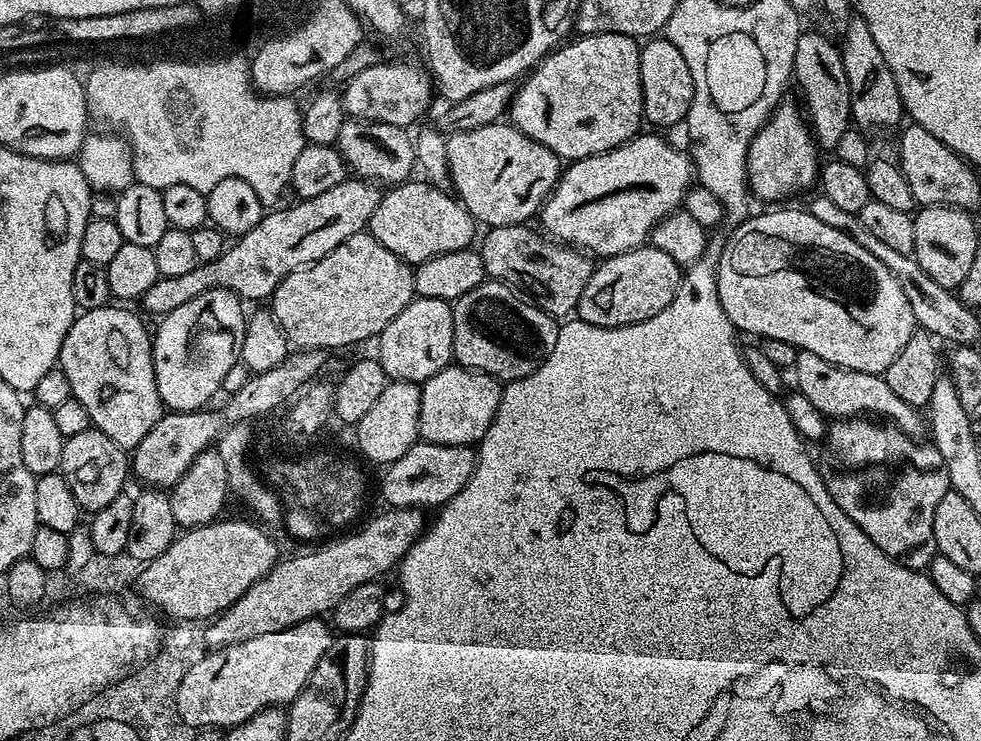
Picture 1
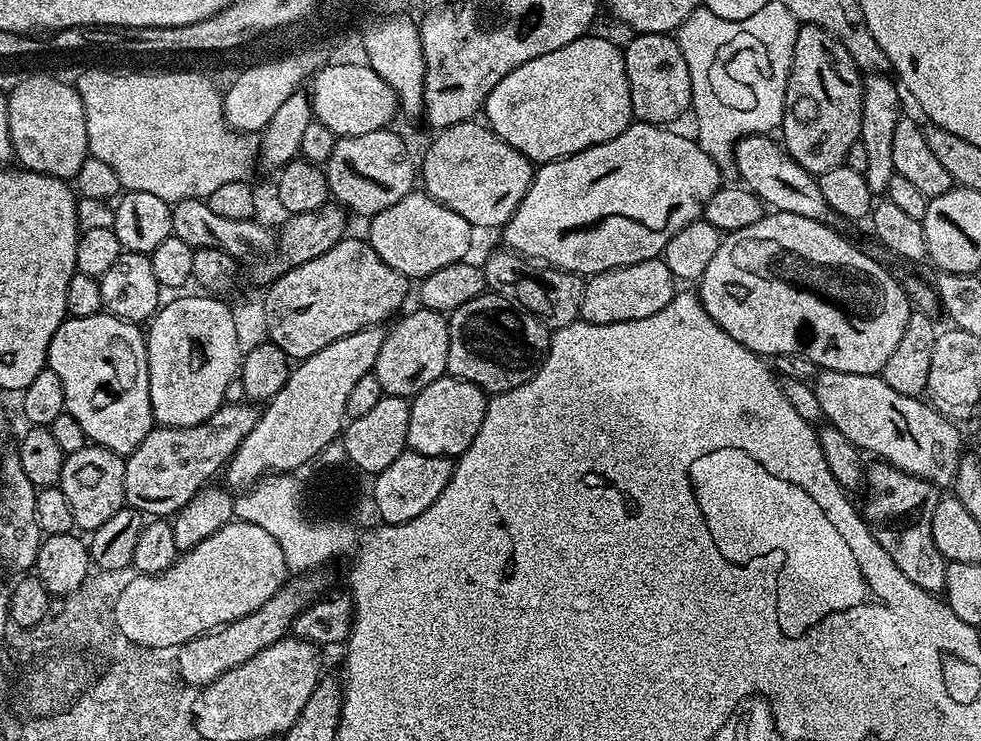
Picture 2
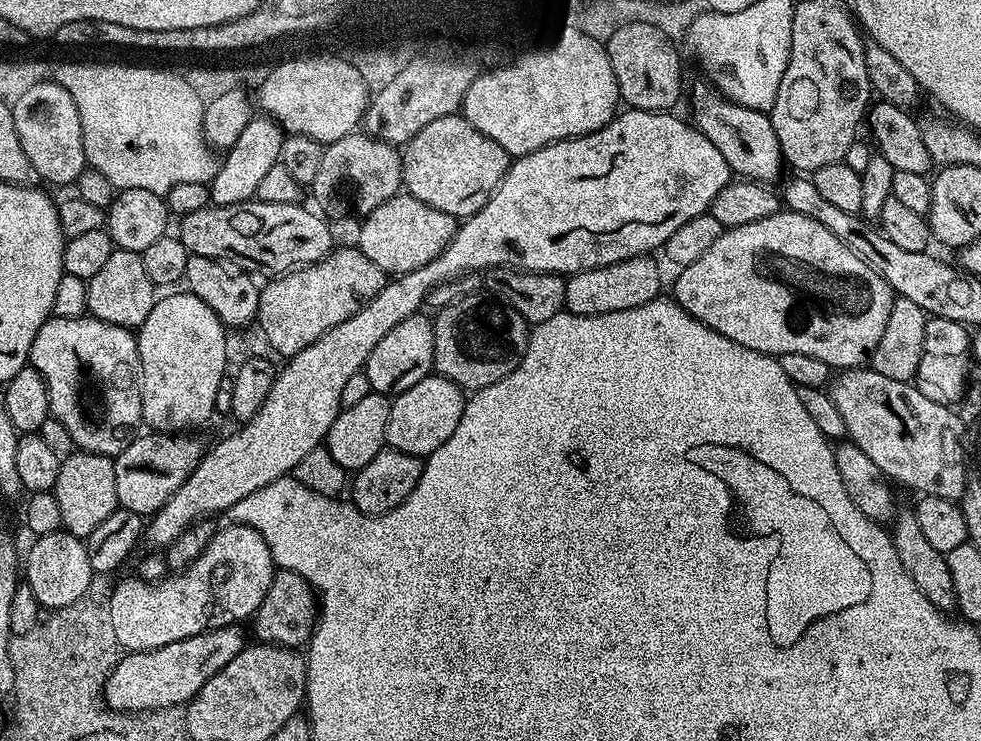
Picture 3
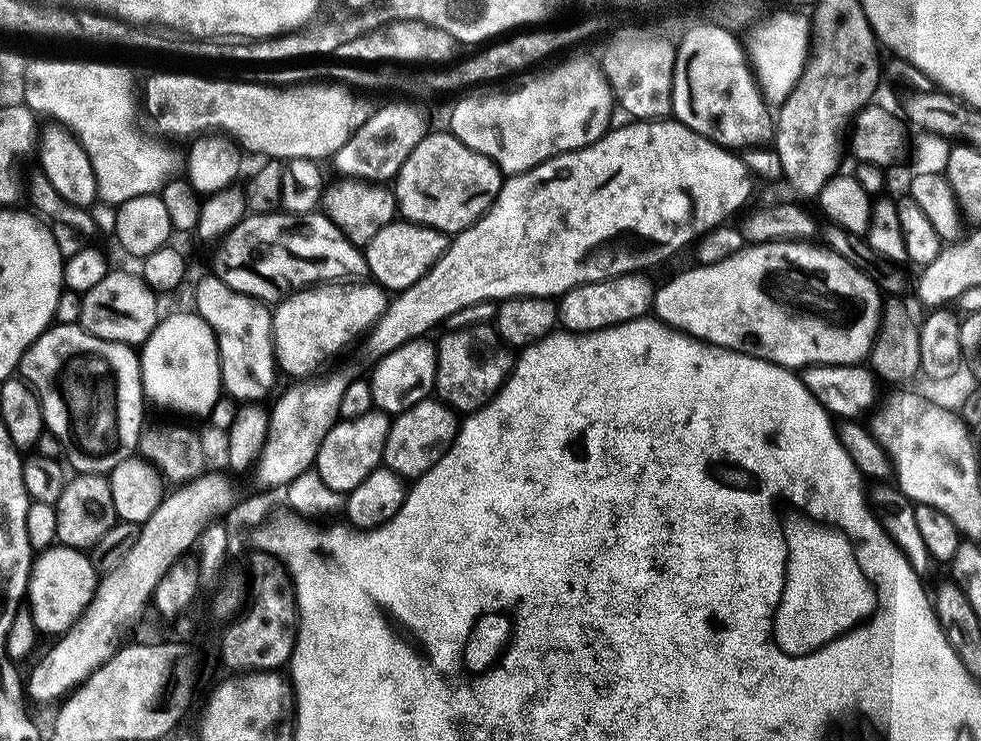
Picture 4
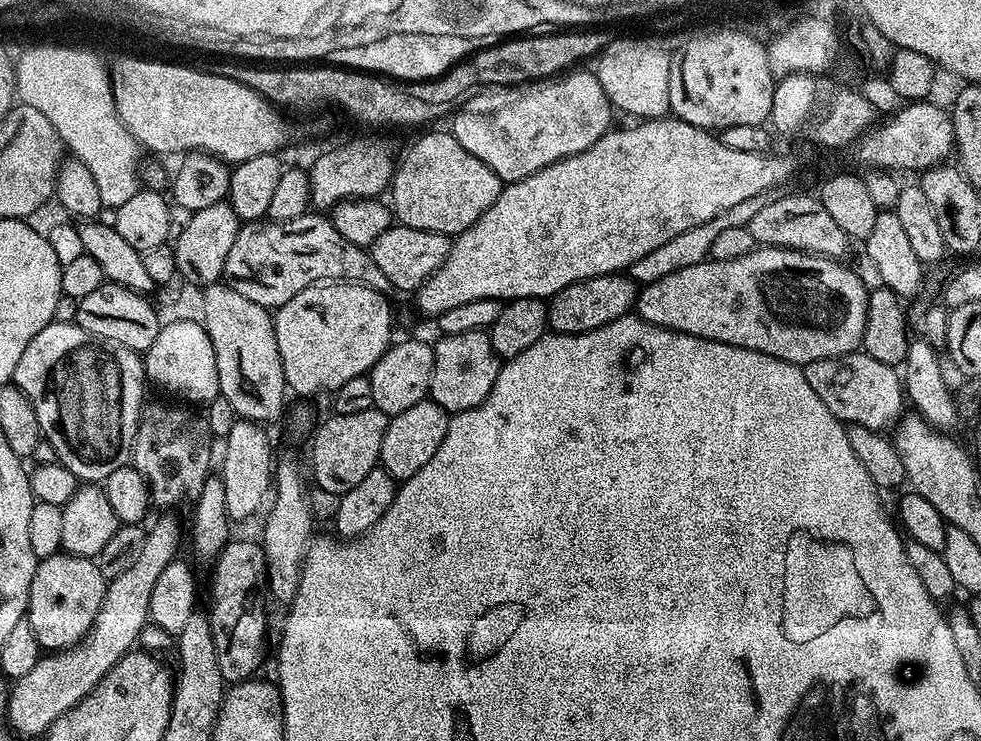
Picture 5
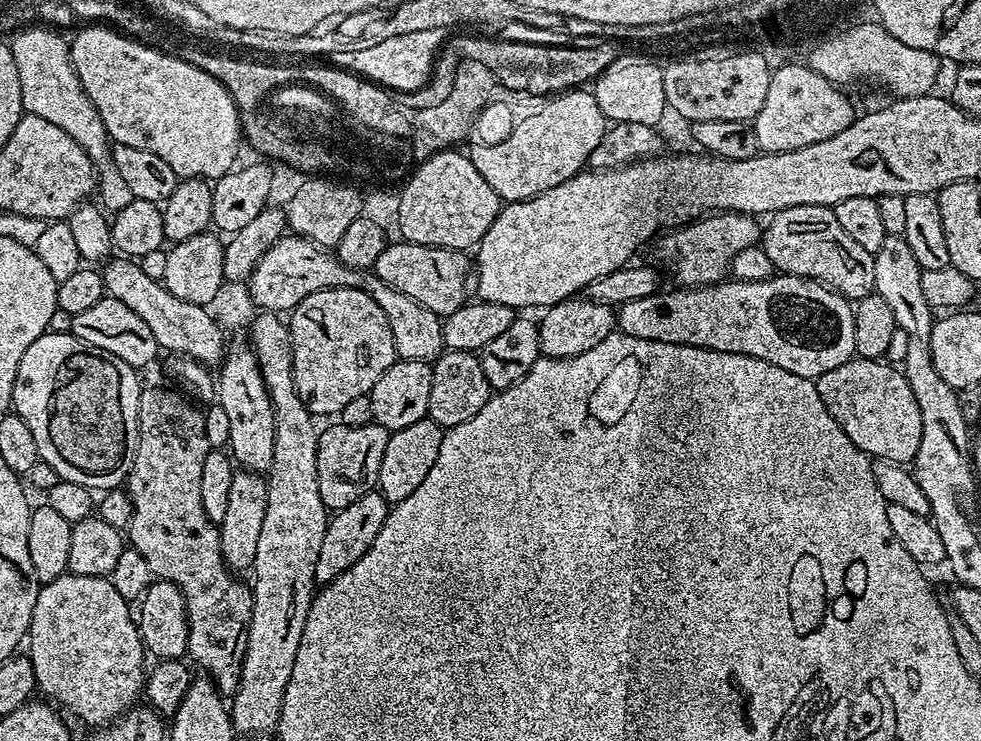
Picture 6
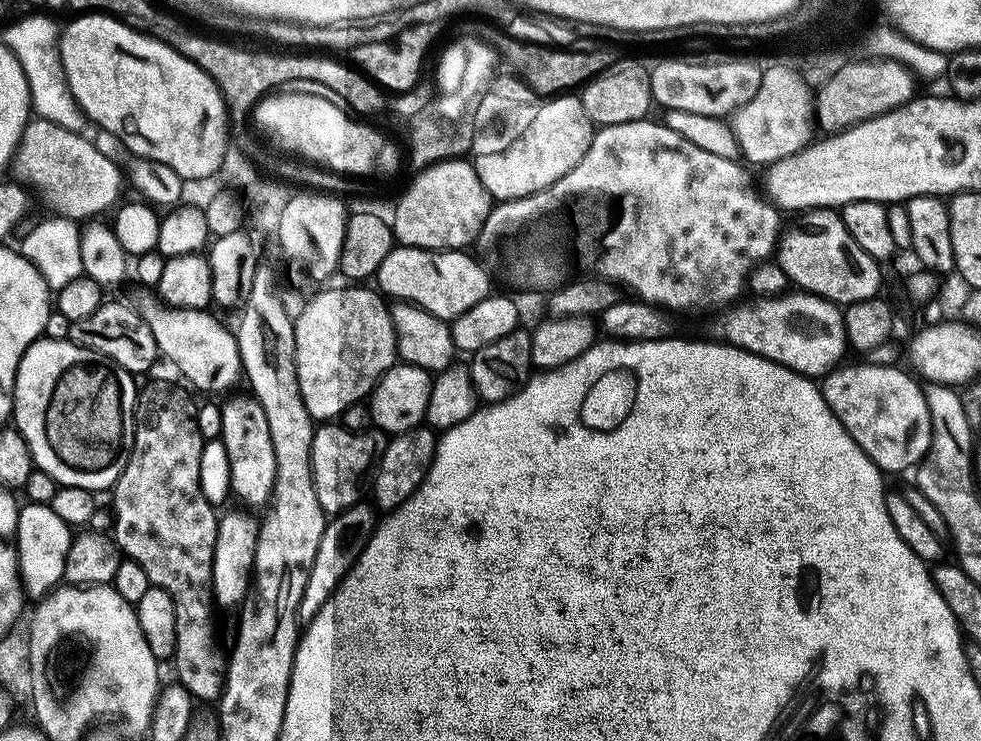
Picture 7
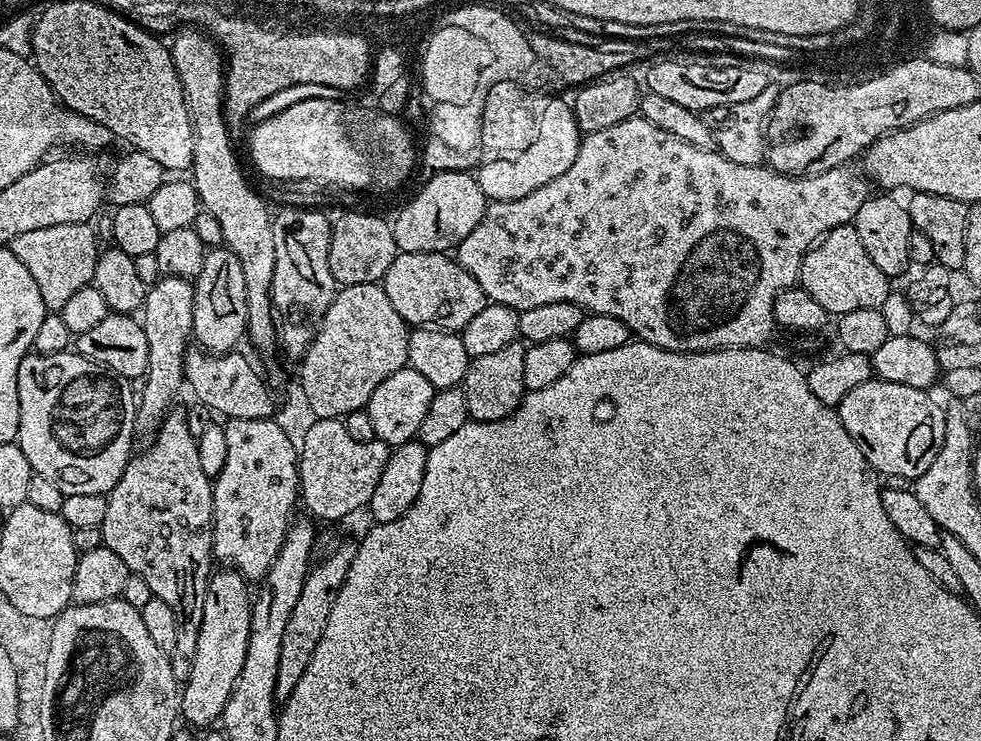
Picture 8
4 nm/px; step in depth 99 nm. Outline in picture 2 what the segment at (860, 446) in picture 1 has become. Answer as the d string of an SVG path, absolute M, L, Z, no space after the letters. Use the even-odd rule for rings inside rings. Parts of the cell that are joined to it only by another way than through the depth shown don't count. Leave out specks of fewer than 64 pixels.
M872 462L866 468L866 493L868 497L862 504L862 515L868 521L868 529L874 534L878 546L894 558L894 566L914 582L922 590L933 594L943 593L944 583L946 582L947 563L943 554L934 546L934 530L932 529L932 519L934 518L934 506L938 499L937 485L932 484L929 480L923 480L921 476L906 474L902 470L895 468L893 464L883 462Z

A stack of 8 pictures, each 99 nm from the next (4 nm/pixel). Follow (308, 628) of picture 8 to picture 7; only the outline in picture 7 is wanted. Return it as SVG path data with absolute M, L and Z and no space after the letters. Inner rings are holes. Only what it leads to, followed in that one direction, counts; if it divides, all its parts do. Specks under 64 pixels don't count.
M361 502L350 506L344 512L335 513L325 523L322 542L318 542L318 554L314 554L314 566L310 566L310 574L306 578L306 590L302 590L302 602L298 602L297 621L313 620L318 610L326 606L330 594L334 594L337 586L344 581L344 575L354 567L374 531L371 511L373 512L373 509L367 503Z

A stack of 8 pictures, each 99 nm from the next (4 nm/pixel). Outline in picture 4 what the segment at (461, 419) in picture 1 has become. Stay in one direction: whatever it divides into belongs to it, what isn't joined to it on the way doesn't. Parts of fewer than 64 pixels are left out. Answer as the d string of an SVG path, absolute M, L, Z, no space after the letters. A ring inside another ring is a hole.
M429 398L410 406L392 420L390 430L386 434L383 467L397 472L401 478L421 476L438 458L446 454L446 450L454 442L458 416L439 398ZM409 476L409 477L408 477Z

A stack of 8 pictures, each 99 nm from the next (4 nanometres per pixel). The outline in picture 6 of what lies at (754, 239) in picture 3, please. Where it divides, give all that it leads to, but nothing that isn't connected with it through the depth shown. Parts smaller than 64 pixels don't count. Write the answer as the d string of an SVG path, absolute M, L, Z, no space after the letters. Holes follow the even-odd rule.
M773 274L765 280L738 280L725 278L715 284L702 284L699 286L676 286L673 292L659 290L644 298L634 298L619 305L616 312L616 323L619 331L630 334L634 338L646 338L654 342L670 342L671 344L685 344L686 346L698 346L709 348L719 352L733 352L734 354L746 354L759 360L770 362L774 366L782 366L782 370L790 370L790 374L798 374L810 381L819 380L826 370L834 370L834 366L842 366L847 360L856 356L854 346L854 308L853 305L840 292L829 288L827 284L821 284L818 280L812 280L808 276L791 276L789 274Z

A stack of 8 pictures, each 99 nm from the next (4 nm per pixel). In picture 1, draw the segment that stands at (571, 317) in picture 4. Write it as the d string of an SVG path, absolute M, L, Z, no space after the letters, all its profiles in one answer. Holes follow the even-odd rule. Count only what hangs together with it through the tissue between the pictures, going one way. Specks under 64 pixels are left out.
M641 246L617 256L607 257L593 267L592 277L590 282L586 282L586 290L582 290L576 312L579 319L603 328L617 328L642 322L646 318L654 318L654 314L666 310L666 306L674 302L674 294L681 279L681 264L674 262L674 258L666 254L666 250Z

